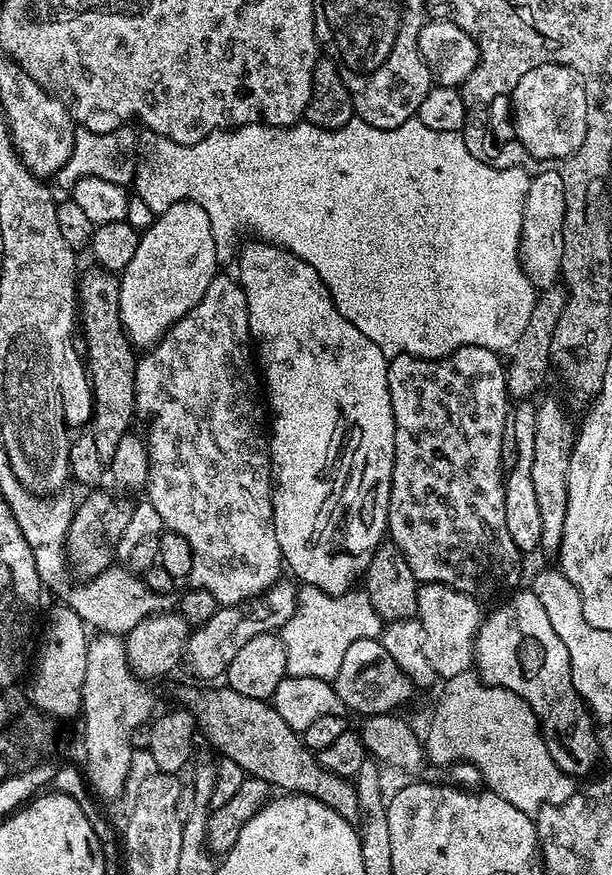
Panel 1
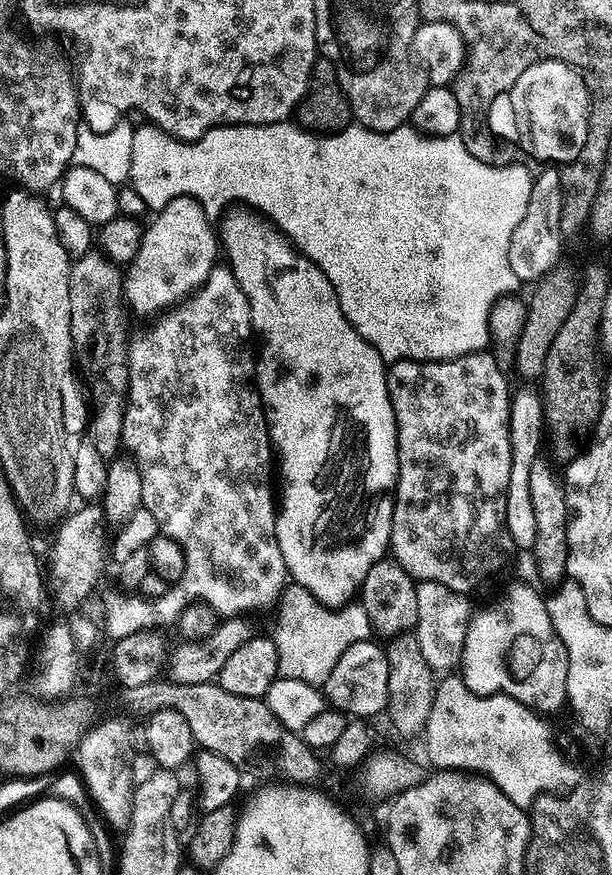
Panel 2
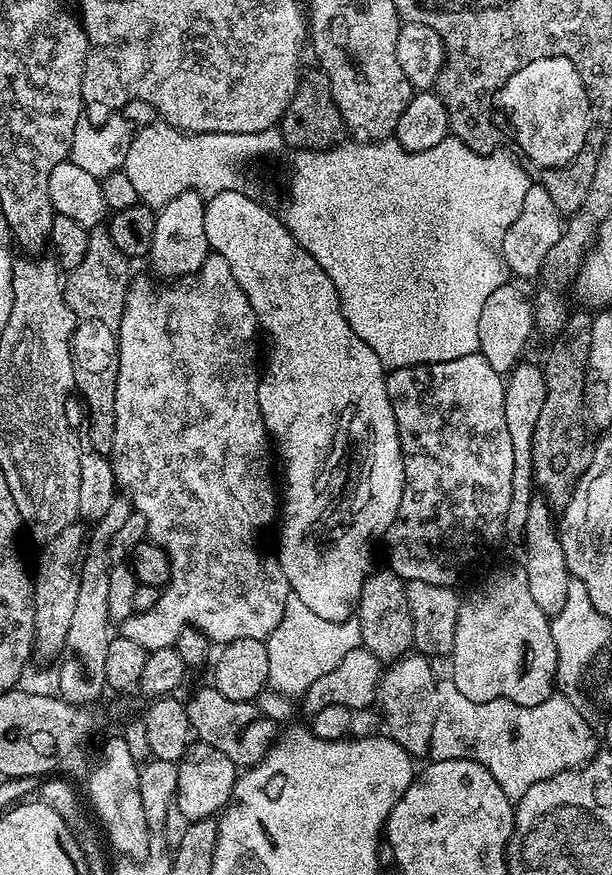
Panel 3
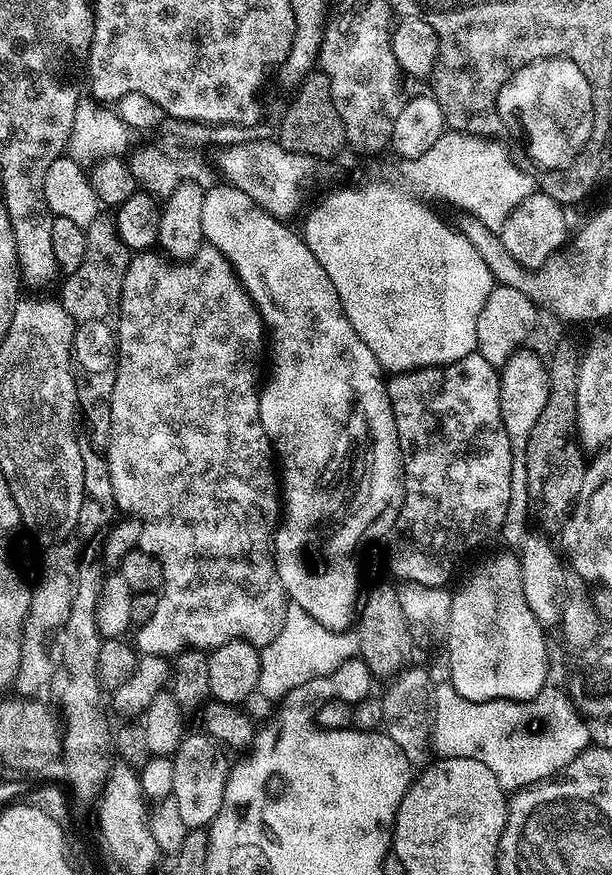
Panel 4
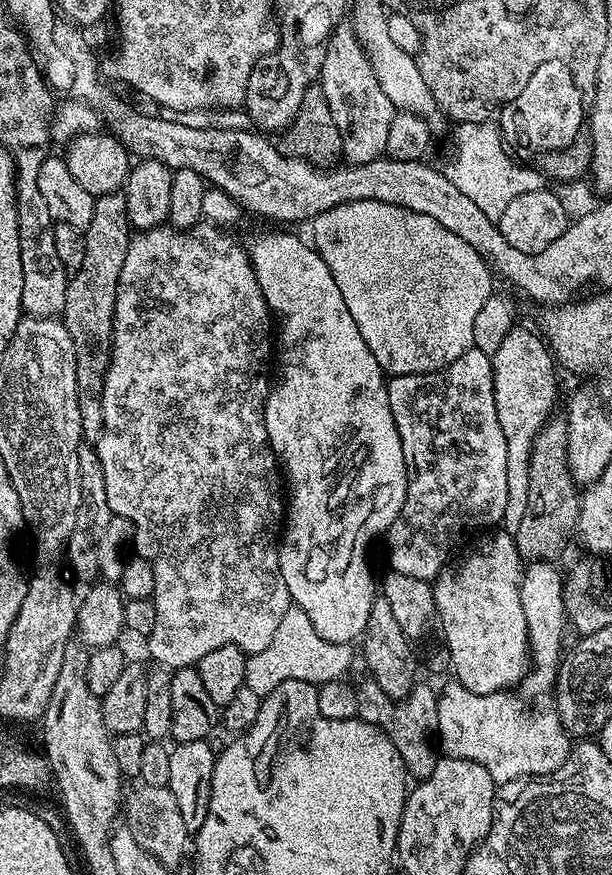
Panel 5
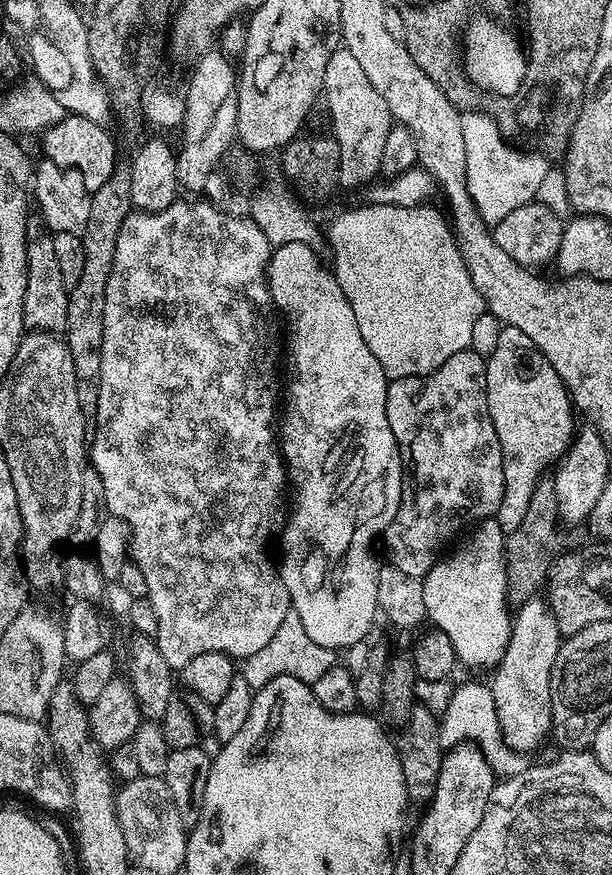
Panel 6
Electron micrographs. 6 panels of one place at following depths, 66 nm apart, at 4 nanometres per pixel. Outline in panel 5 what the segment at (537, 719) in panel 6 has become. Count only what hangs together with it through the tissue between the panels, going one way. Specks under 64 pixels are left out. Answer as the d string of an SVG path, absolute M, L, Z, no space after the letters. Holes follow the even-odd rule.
M537 560L523 569L520 578L520 601L522 614L526 614L530 667L520 681L518 688L525 697L551 693L560 673L560 661L565 651L564 628L569 627L568 615L564 613L564 576L556 569L555 563Z

